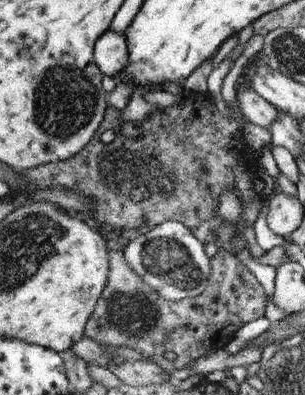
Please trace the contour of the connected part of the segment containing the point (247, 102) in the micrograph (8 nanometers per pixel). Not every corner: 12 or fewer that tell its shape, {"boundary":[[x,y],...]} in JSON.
{"boundary":[[245,84],[236,87],[247,120],[270,131],[278,111]]}

